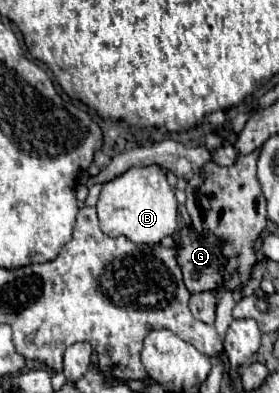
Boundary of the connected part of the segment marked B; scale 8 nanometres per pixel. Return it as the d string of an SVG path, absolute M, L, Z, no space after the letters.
M157 165L131 167L123 175L103 183L99 201L95 205L101 231L109 237L125 235L133 243L155 245L165 235L177 233L177 199L167 183L165 171Z

